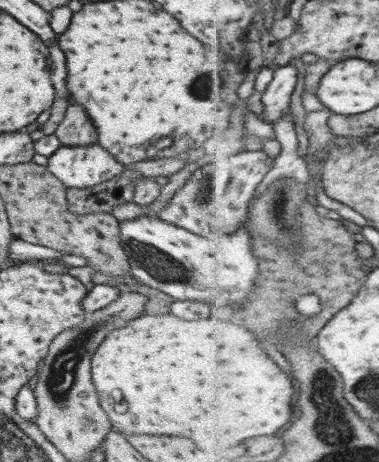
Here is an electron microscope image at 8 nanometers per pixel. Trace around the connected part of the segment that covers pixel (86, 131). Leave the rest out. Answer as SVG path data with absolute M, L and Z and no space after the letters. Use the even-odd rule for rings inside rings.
M70 100L66 116L58 124L55 136L64 146L86 146L98 141L92 120L88 118L86 110L82 110L82 106L78 106L76 100Z

